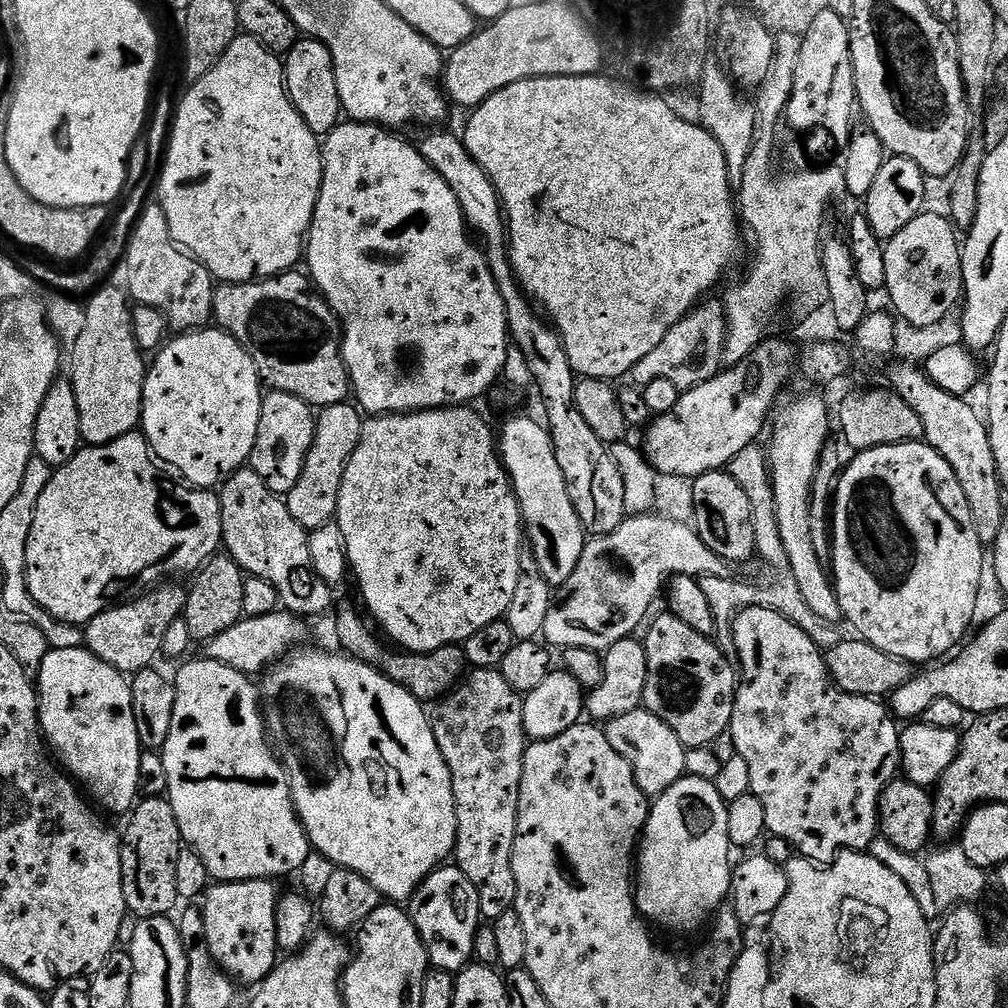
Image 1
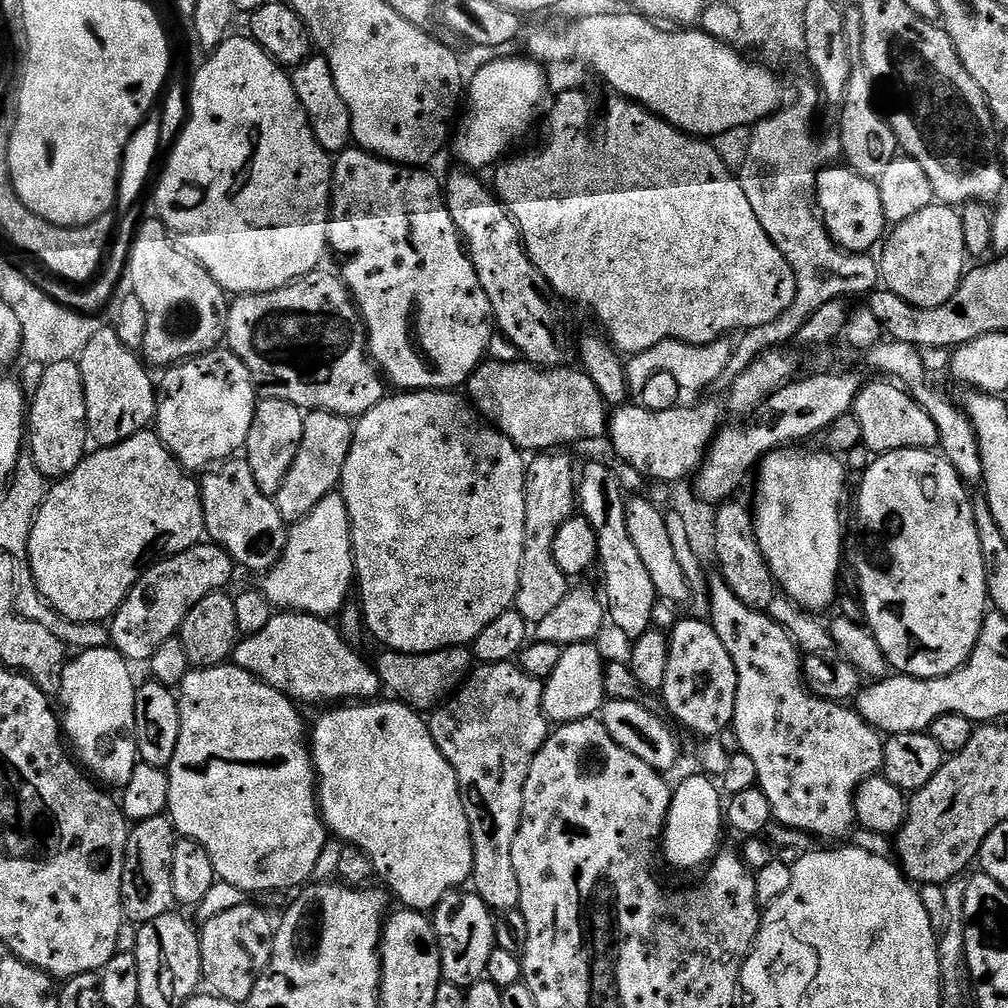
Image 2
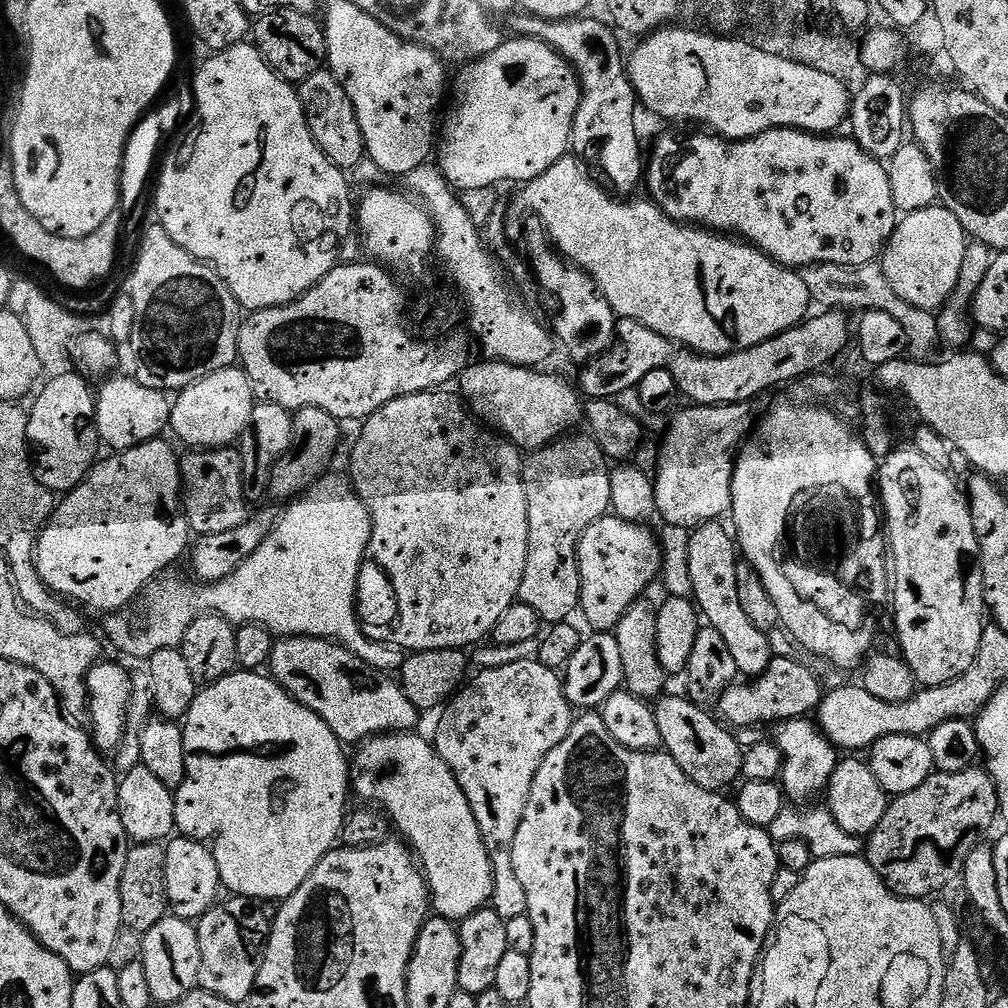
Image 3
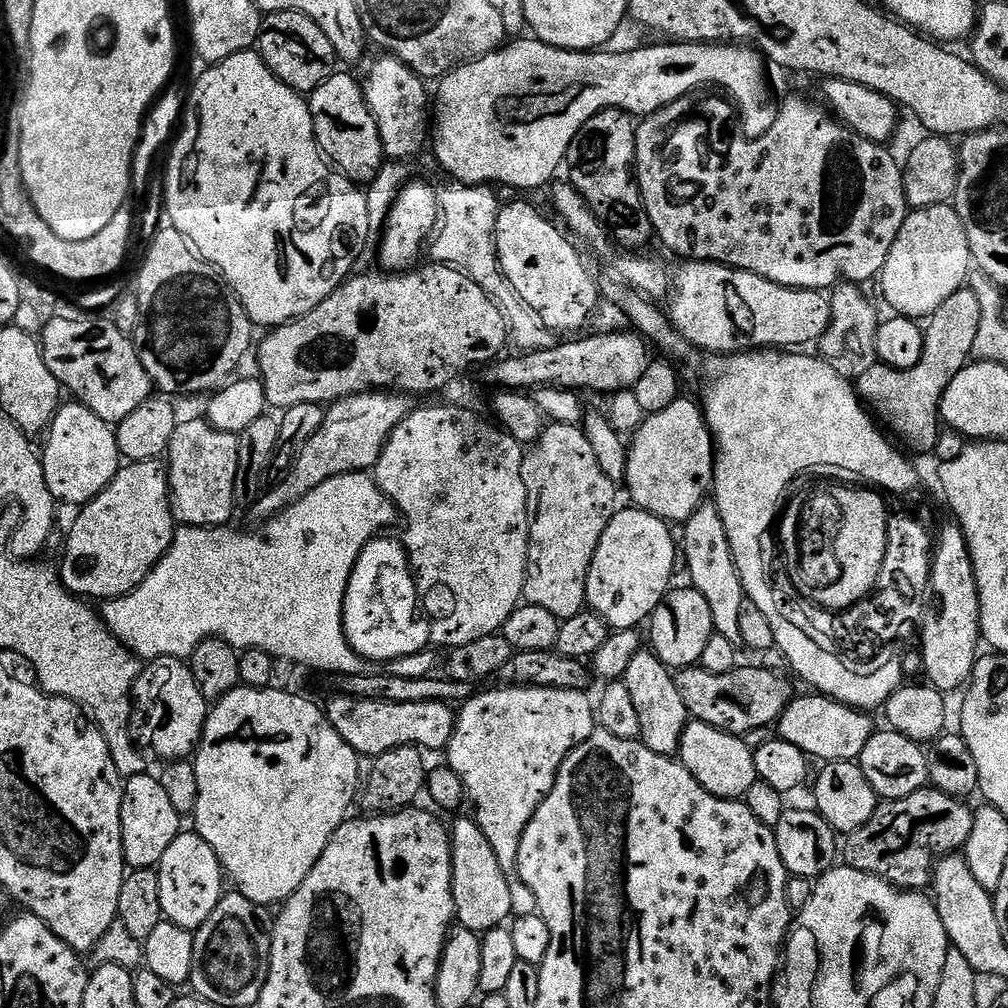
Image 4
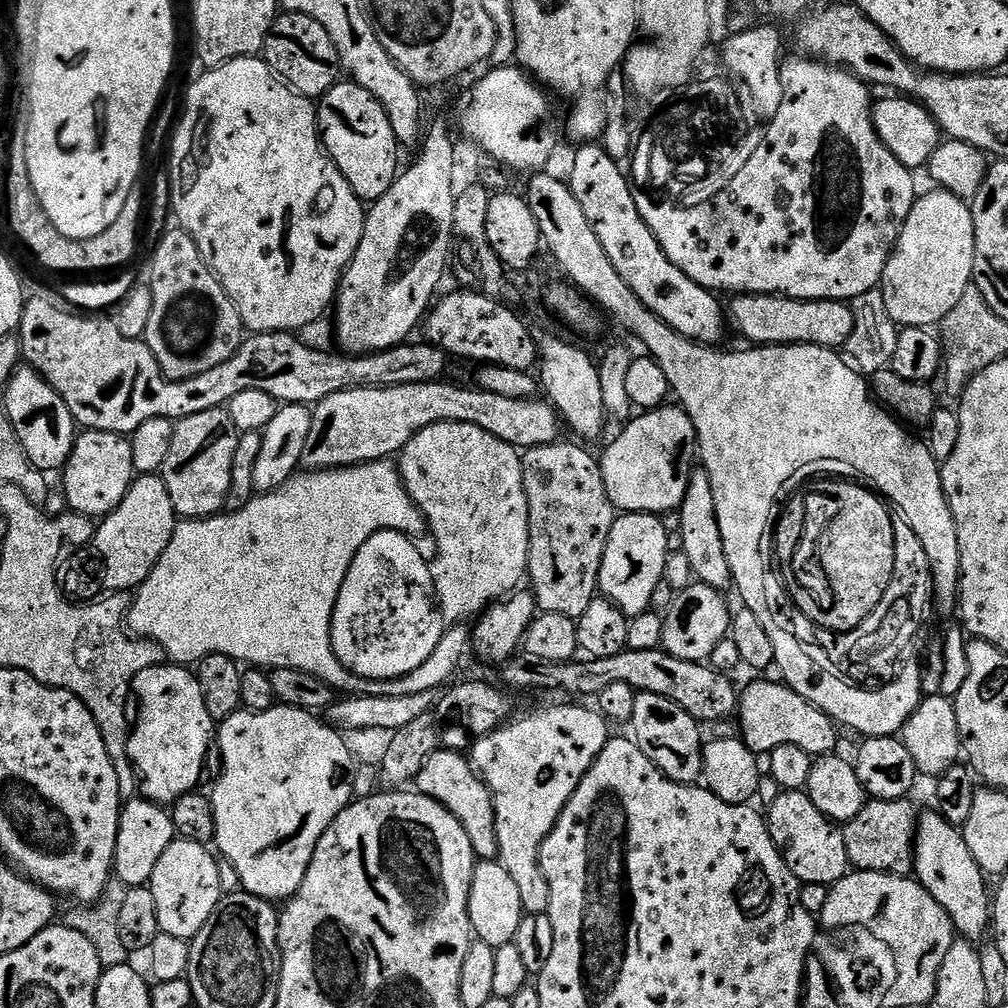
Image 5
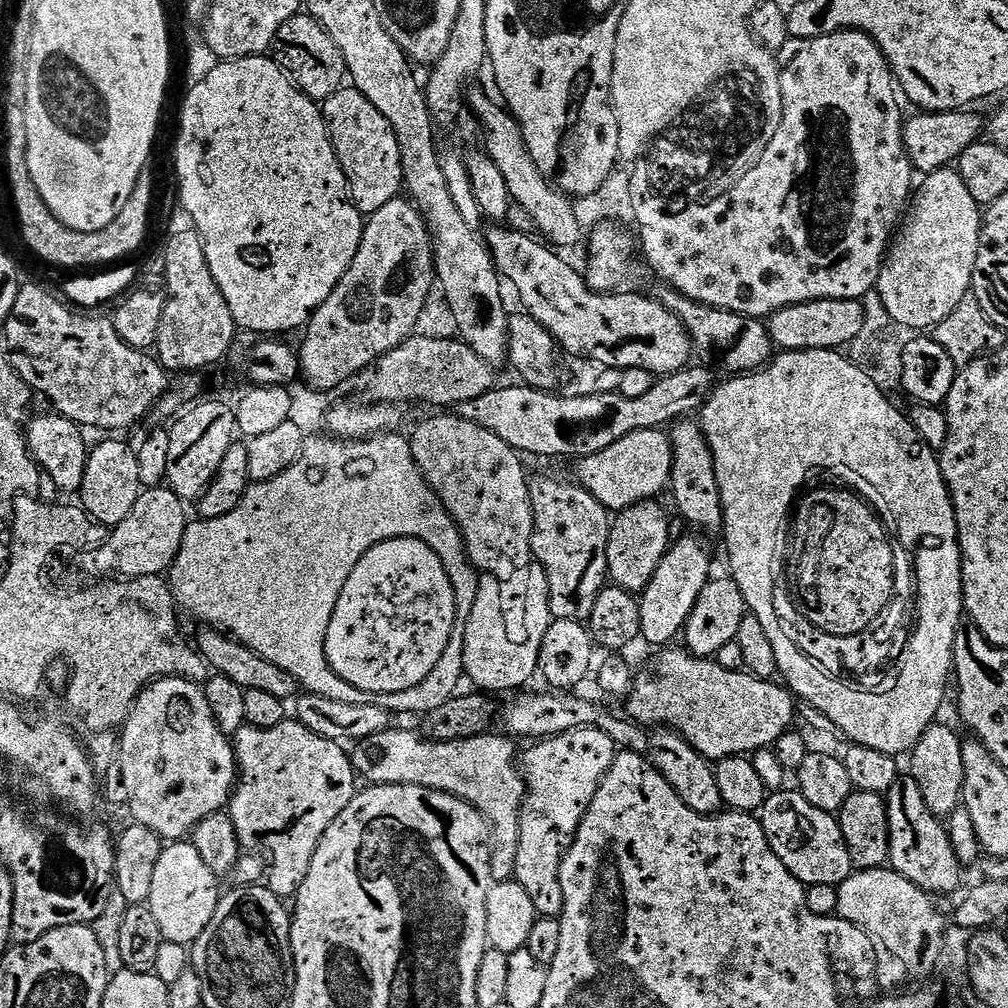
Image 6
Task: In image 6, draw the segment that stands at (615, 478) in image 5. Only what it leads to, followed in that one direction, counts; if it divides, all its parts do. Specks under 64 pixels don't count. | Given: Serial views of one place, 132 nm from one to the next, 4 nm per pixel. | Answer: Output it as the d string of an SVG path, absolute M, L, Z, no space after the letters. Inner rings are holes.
M658 428L638 430L634 434L626 434L626 438L614 442L614 446L598 450L598 454L583 457L579 464L578 483L594 494L604 508L619 514L625 508L660 496L671 485L672 438L667 431Z

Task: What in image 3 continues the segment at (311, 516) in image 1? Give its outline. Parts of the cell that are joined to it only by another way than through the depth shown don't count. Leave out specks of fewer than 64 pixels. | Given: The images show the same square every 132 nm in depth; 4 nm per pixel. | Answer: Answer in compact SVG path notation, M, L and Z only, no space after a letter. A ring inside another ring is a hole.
M301 408L292 417L292 445L286 455L274 466L268 496L271 499L292 502L304 495L312 485L324 479L336 451L340 448L341 421L336 420L326 410Z

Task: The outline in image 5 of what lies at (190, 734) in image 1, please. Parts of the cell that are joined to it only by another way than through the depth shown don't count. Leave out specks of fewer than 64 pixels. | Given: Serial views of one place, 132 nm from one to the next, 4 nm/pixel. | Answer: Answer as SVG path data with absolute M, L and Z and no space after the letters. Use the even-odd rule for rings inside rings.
M277 703L275 708L262 710L261 712L250 712L241 710L230 714L230 718L219 721L218 724L218 752L220 748L220 777L216 780L216 785L210 791L212 809L214 810L214 826L216 827L215 847L220 847L219 855L232 863L232 868L236 871L236 876L240 879L239 887L245 892L254 894L258 898L269 902L287 901L302 886L302 878L306 878L306 870L314 858L314 850L326 834L330 822L338 818L338 814L347 804L351 804L354 799L352 793L352 771L358 768L349 750L346 750L345 743L342 742L340 732L325 722L319 715L307 712L301 708L291 708L285 704Z

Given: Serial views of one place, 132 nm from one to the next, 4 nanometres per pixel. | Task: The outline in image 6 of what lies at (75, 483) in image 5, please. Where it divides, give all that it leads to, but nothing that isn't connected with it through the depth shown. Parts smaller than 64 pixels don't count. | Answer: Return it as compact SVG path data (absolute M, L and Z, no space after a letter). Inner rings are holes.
M104 438L100 445L93 447L88 453L86 462L86 478L82 478L82 486L78 493L83 511L98 524L111 530L120 524L130 510L134 510L134 502L138 502L142 485L138 478L138 458L133 445L123 444L120 438Z

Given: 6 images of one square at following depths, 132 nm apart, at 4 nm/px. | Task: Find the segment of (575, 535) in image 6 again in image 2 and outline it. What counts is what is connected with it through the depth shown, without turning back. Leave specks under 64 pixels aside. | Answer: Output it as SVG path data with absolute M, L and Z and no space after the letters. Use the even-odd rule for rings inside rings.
M558 452L537 455L533 463L527 465L526 475L526 530L524 531L524 549L522 550L522 570L518 582L518 594L516 595L515 611L522 614L522 618L528 620L529 625L535 626L542 622L554 611L557 606L562 606L562 598L570 591L570 578L558 566L554 558L554 538L566 521L572 519L578 508L578 476L576 466L566 456L560 456Z

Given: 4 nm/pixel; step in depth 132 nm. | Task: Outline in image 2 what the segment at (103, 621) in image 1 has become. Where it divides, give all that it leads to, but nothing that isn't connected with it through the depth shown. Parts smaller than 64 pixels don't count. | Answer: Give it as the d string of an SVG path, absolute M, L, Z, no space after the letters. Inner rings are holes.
M211 542L195 544L182 554L159 560L140 575L140 581L128 591L128 597L113 614L110 621L111 647L129 662L151 661L154 650L179 633L186 614L190 614L202 598L227 589L235 572L238 572L238 565L227 550Z

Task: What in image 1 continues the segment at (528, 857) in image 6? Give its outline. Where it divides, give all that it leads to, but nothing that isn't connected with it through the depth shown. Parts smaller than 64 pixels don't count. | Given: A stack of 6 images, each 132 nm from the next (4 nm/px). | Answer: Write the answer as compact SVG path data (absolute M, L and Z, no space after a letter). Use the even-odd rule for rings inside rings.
M473 669L463 682L442 698L433 708L430 719L442 756L451 772L458 834L454 864L474 882L480 899L480 914L485 921L493 922L516 903L516 883L512 869L514 838L516 837L517 804L520 797L524 751L528 737L523 728L523 697L515 691L499 669Z

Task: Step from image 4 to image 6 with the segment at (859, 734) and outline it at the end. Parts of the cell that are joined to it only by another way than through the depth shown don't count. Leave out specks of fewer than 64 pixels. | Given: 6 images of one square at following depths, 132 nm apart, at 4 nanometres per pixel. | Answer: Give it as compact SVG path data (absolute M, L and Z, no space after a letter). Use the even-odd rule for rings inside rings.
M668 646L661 652L664 653L657 658L649 676L635 677L632 690L626 697L628 719L641 726L652 724L679 732L709 762L719 762L731 756L748 756L761 748L772 748L776 740L793 727L797 701L787 687L772 680L760 680L743 670L726 670L718 666L715 659L694 656L680 646Z

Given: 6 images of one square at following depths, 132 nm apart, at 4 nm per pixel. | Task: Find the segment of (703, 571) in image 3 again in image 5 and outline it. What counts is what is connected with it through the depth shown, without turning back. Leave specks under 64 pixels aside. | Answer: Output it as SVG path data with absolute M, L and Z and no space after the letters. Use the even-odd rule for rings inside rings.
M703 470L693 471L690 486L686 486L686 498L682 498L679 510L682 514L682 526L679 528L678 538L684 547L688 568L696 575L693 577L718 593L727 593L732 588L730 562L726 562L726 546L722 542L722 530L718 530L714 490L710 487L710 478Z

